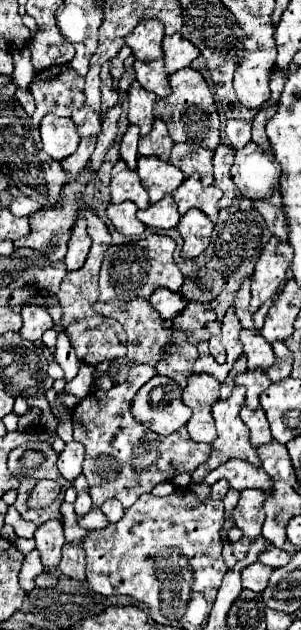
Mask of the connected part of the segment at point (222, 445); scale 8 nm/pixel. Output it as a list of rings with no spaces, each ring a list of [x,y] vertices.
[[[234,387],[228,399],[214,403],[212,415],[216,419],[218,437],[212,443],[212,453],[210,453],[208,461],[192,473],[194,481],[200,481],[202,471],[212,471],[214,467],[224,465],[226,461],[230,461],[234,457],[244,459],[252,465],[260,465],[260,457],[258,457],[256,449],[250,445],[248,427],[240,419],[240,409],[244,405],[244,395],[246,395],[244,387]]]

